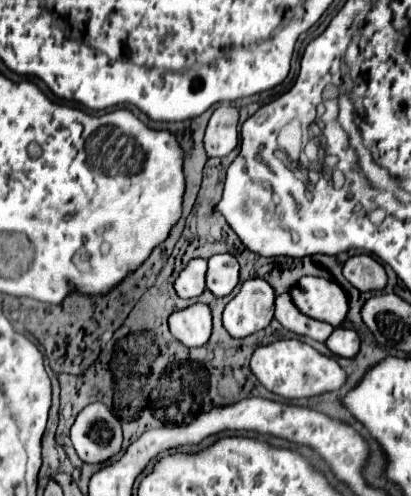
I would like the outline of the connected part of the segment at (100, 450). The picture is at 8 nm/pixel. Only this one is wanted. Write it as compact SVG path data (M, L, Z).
M100 402L86 406L72 430L72 444L86 464L104 464L122 450L122 428L118 418Z

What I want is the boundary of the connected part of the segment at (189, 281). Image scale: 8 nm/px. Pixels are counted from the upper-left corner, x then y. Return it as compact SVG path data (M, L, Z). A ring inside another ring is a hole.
M192 260L182 272L180 276L176 278L176 294L184 300L190 300L190 298L198 298L206 286L204 286L204 274L206 274L206 260Z

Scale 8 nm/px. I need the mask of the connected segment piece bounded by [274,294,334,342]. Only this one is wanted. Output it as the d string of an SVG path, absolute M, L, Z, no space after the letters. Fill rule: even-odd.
M280 294L276 296L276 316L274 316L286 330L300 334L300 336L308 336L312 340L318 342L326 342L326 338L332 334L334 326L330 326L328 322L320 322L314 318L304 316L290 300L290 294Z

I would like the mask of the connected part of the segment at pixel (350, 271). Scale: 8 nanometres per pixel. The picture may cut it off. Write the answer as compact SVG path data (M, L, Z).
M356 254L344 262L344 278L360 292L382 290L386 286L384 266L370 254Z

